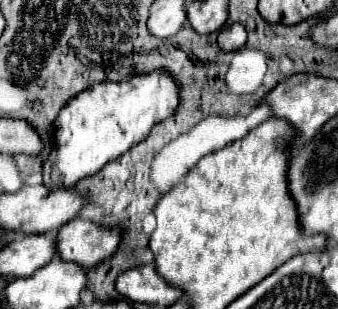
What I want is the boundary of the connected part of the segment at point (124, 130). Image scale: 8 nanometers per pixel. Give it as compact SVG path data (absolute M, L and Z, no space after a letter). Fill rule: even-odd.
M153 70L149 74L135 74L121 82L101 82L93 84L85 92L77 94L73 100L65 104L65 108L59 112L55 126L53 126L53 150L49 158L43 162L43 182L49 188L59 186L75 186L81 178L97 174L107 162L119 158L125 154L131 146L139 144L147 138L153 124L171 118L177 110L181 88L177 86L177 80L165 72L165 70Z

